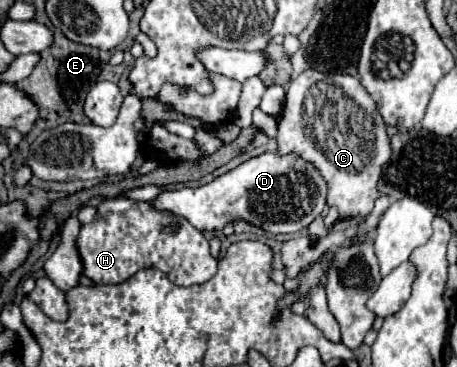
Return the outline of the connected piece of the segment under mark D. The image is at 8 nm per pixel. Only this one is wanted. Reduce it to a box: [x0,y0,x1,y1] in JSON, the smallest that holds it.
[151,151,327,235]

